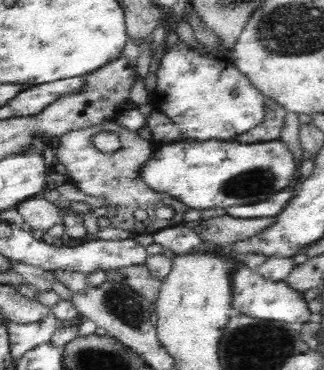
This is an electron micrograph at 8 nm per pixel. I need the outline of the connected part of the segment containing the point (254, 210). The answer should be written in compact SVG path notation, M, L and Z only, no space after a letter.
M292 187L282 191L272 193L266 201L252 203L252 205L230 205L226 207L226 213L229 216L242 219L250 218L272 218L280 209L284 209L284 203L292 197Z

